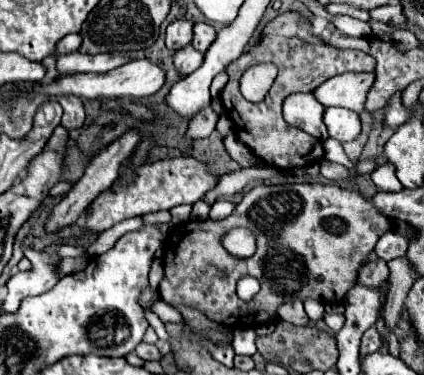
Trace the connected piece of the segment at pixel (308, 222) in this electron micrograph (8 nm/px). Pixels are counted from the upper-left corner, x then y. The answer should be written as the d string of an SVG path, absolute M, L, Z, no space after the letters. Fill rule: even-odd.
M283 184L283 186L255 186L237 204L235 212L223 220L189 220L173 226L165 240L165 278L159 284L159 296L171 306L187 304L203 312L209 320L231 328L253 328L273 324L277 308L289 300L313 298L319 302L343 302L347 290L357 284L357 272L373 252L381 232L389 230L389 218L377 212L359 192L329 184ZM233 228L249 228L257 236L257 250L249 258L235 258L223 248L223 234ZM243 276L253 276L261 282L259 294L243 302L235 294L235 286Z

